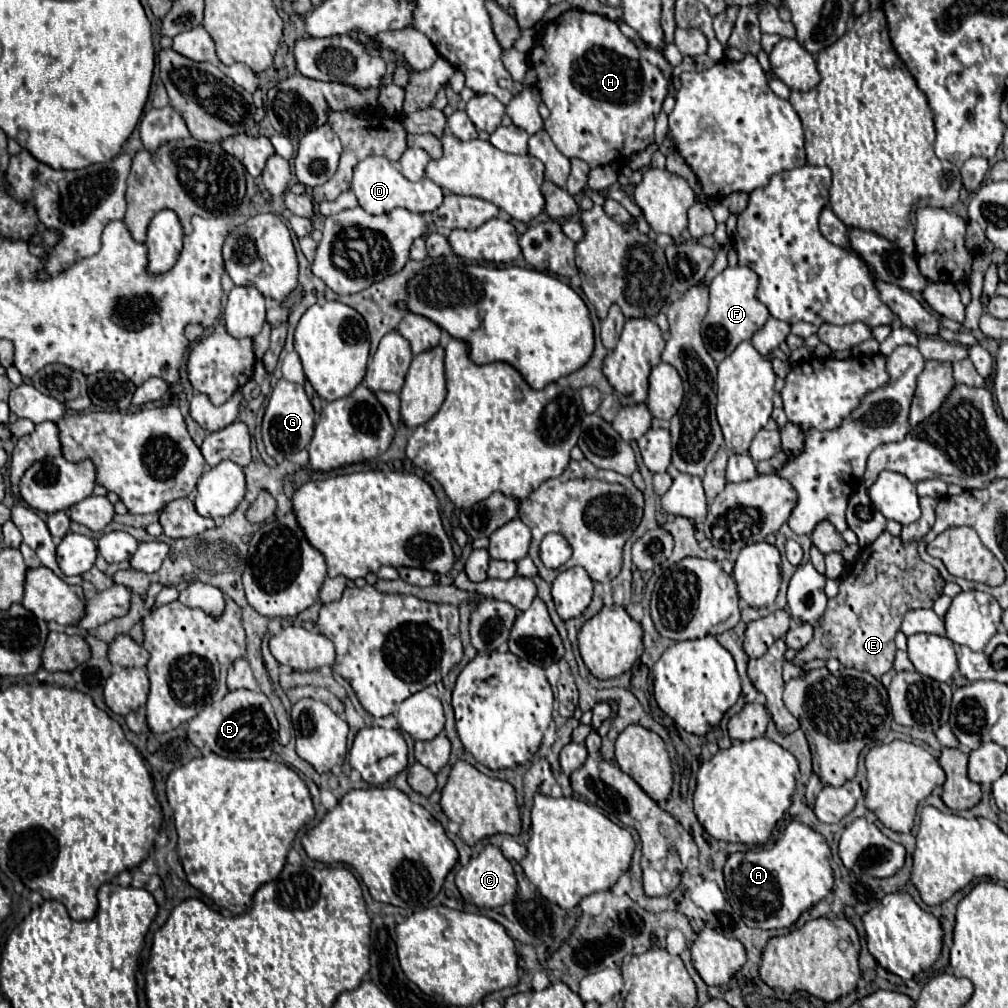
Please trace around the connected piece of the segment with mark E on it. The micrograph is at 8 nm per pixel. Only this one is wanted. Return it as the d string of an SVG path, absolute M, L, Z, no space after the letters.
M884 531L872 545L860 551L852 573L840 583L838 597L828 601L824 617L816 623L814 639L794 657L794 663L802 665L804 661L822 659L822 655L826 655L838 659L844 667L868 671L880 679L892 669L896 653L894 635L900 631L904 613L912 607L932 607L942 595L944 585L946 581L940 577L938 569L920 561L914 541L902 541Z

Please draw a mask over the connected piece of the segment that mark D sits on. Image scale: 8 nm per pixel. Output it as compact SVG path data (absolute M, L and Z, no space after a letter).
M370 155L354 167L352 191L354 191L360 207L370 215L390 213L396 207L404 207L408 211L418 211L418 213L432 213L442 203L442 189L434 181L424 177L424 179L412 183L396 169L394 163L390 163L386 157L380 157L380 155Z

